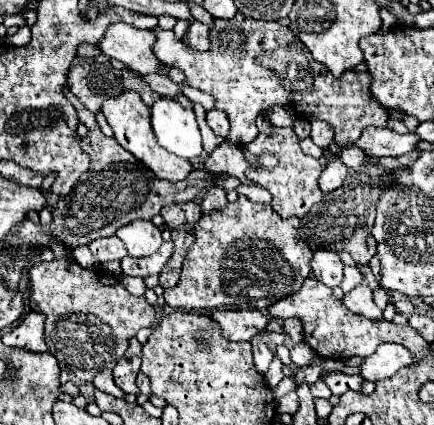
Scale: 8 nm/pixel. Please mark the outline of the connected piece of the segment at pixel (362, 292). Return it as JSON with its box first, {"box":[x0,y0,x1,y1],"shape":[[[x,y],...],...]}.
{"box":[343,280,383,320],"shape":[[[363,280],[357,288],[353,288],[349,294],[343,296],[343,304],[359,316],[371,318],[371,320],[379,320],[383,318],[383,312],[375,306],[373,301],[373,292],[367,286],[367,280]]]}

